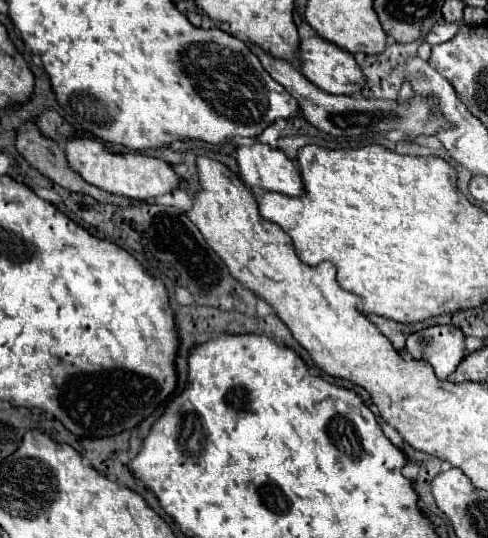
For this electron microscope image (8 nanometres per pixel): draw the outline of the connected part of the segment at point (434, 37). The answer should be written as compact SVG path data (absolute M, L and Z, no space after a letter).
M443 23L443 25L435 25L435 29L427 35L427 43L431 45L437 45L437 43L443 43L443 41L449 41L451 37L457 35L457 29L459 29L459 23Z

